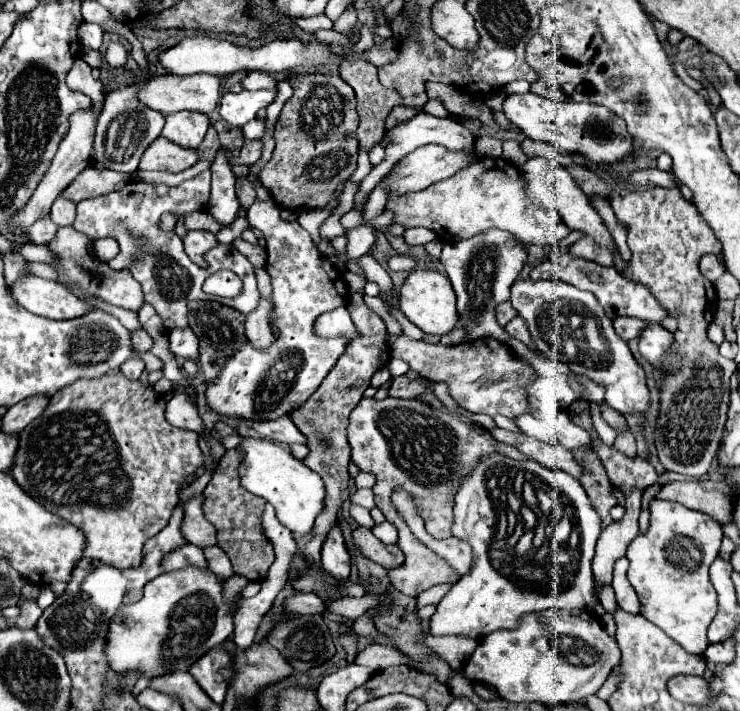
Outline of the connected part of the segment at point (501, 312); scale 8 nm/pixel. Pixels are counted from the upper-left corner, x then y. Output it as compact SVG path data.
M510 302L498 304L498 308L496 308L496 318L498 318L500 326L506 326L514 316L516 316L516 310L514 310L514 306L512 306Z

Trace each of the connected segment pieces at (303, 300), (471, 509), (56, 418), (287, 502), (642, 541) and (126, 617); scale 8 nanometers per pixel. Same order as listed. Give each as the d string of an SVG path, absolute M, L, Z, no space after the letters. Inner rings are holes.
M266 200L266 202L254 202L248 212L246 218L250 222L250 228L256 228L262 232L262 236L266 238L266 272L270 275L272 290L272 298L276 304L276 326L280 330L276 342L272 344L272 348L268 348L266 352L258 352L252 350L250 344L244 344L224 366L222 374L208 384L206 390L206 398L208 404L224 416L234 416L234 418L278 418L282 414L288 414L290 408L296 408L298 404L302 404L302 400L306 400L314 388L318 388L318 382L322 382L326 378L326 374L330 372L330 368L336 364L338 356L344 352L346 348L346 338L332 338L332 340L324 340L318 338L312 330L314 318L326 310L332 310L340 304L346 304L348 300L348 286L342 280L342 274L338 272L336 276L336 268L324 258L320 256L318 248L314 246L310 234L298 224L298 222L286 222L280 218L280 208L274 204L274 200Z
M502 454L488 456L478 468L462 482L454 506L452 534L470 542L474 550L474 562L468 574L450 588L440 600L436 612L430 616L428 634L432 636L470 636L474 640L488 636L496 630L514 630L524 614L540 612L546 608L596 608L604 614L594 596L592 582L592 558L594 546L600 536L600 520L592 510L592 504L582 484L568 472L550 470L538 462L520 462ZM544 508L552 508L552 514L544 518Z
M112 372L102 380L78 380L62 388L62 392L56 392L50 398L42 416L18 434L18 450L14 466L10 468L12 478L48 512L84 532L84 558L94 558L120 570L136 568L142 560L142 544L168 524L182 482L204 466L198 434L168 424L164 406L164 396L156 394L150 386L144 386L140 380L126 380L120 372Z
M242 436L240 446L242 450L242 462L238 466L238 474L242 480L242 486L262 496L266 502L270 502L276 508L278 520L290 528L292 532L310 532L314 518L322 512L324 506L324 482L322 478L306 468L302 460L294 458L286 448L278 446L276 442L270 442L266 438L256 436Z
M654 498L650 502L648 530L644 534L638 534L626 550L626 558L630 560L628 580L640 598L640 604L642 604L640 614L657 625L674 642L678 642L688 654L700 656L708 648L706 628L718 610L718 600L716 600L716 592L714 592L714 586L708 576L708 568L720 552L722 536L724 536L722 526L714 518L706 516L704 512L690 510L678 502Z
M186 566L182 570L174 570L174 572L164 572L160 576L156 576L154 580L150 580L144 586L144 596L140 602L130 604L130 606L122 606L110 620L110 636L108 636L108 644L106 644L106 654L110 660L110 666L116 672L130 672L130 670L138 670L142 674L146 674L148 678L152 676L160 676L166 672L174 672L174 670L186 670L192 660L198 660L198 656L204 656L212 646L222 644L230 638L234 624L232 618L238 610L238 602L242 600L242 596L236 596L230 602L224 600L224 580L214 574L212 570L202 570L198 566Z

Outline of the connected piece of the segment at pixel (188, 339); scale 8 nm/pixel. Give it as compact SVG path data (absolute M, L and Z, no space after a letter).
M178 328L172 334L168 334L168 338L172 342L170 350L176 356L198 360L198 356L200 356L200 352L198 352L198 338L196 338L196 334L190 328L184 328L184 330Z

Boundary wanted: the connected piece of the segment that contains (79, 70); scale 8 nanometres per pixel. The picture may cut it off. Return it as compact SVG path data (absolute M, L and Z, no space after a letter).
M76 58L72 70L70 70L68 76L66 76L66 84L68 84L72 90L82 90L82 92L86 92L86 94L92 98L92 103L96 106L96 111L102 111L104 102L102 82L92 78L92 68L90 68L84 60Z

